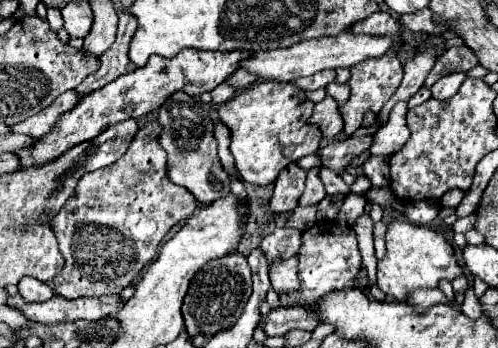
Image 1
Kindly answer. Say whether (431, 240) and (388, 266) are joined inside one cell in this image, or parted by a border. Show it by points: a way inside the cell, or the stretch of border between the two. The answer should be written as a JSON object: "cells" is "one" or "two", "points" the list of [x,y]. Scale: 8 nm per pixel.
{"cells":"one","points":[[402,262],[392,262]]}

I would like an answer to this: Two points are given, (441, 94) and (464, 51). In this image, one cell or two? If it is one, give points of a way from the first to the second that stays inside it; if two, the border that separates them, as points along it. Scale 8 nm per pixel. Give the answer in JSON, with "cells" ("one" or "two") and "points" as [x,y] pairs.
{"cells":"two","points":[[429,88],[432,87],[438,80],[440,80],[442,76],[447,76],[448,74],[453,74],[454,72],[466,73]]}

